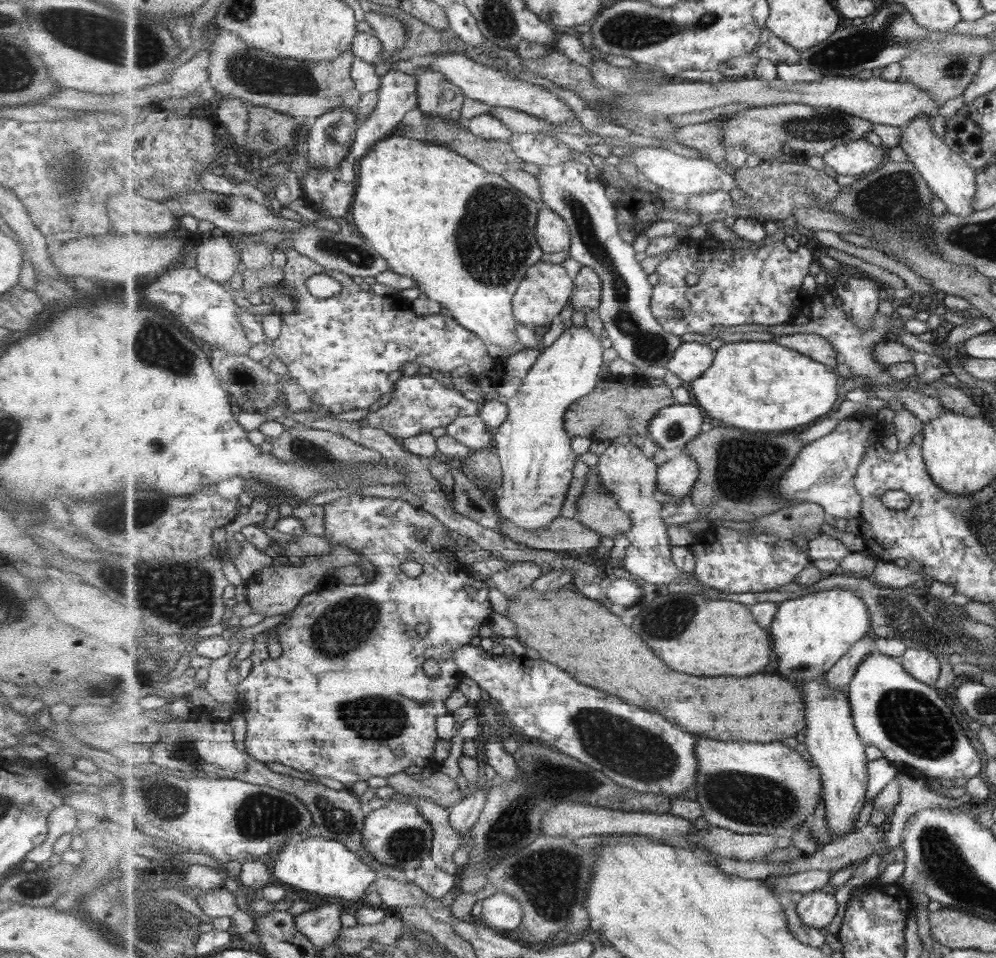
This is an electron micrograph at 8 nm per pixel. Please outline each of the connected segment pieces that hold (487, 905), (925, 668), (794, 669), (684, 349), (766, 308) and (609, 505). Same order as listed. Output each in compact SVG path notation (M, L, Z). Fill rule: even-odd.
M498 892L482 900L480 919L497 932L517 931L523 925L523 906L509 892Z
M908 648L901 657L901 662L916 680L933 687L941 676L941 659L942 657L930 650Z
M835 587L780 603L775 620L768 630L775 652L779 654L779 672L791 682L803 684L807 680L816 680L825 675L855 646L855 643L872 634L871 613L867 603L853 591Z
M684 342L675 351L673 358L667 363L667 368L683 381L692 382L701 378L714 363L716 351L701 342Z
M739 217L733 223L732 231L751 245L746 248L737 248L735 244L727 241L718 241L708 236L701 240L687 238L679 243L671 251L671 255L663 259L656 268L659 274L658 283L653 289L651 308L657 320L665 327L665 330L683 336L689 332L699 334L710 334L717 326L726 330L735 329L745 324L762 324L765 326L777 326L791 322L794 317L800 314L804 306L808 306L814 296L803 293L803 282L809 276L809 266L813 261L813 250L807 246L799 246L796 250L789 250L787 244L782 240L777 240L769 244L761 244L763 240L769 238L764 223L751 218ZM721 245L724 249L719 253L715 252L715 246ZM696 274L698 283L696 285L687 284L687 276ZM673 310L680 311L680 318L673 316Z
M597 467L589 468L589 472L586 474L584 490L576 501L576 514L578 515L578 521L582 522L584 526L603 537L611 539L620 534L626 535L633 528L634 521L631 520L630 514L622 509L614 493L607 492Z

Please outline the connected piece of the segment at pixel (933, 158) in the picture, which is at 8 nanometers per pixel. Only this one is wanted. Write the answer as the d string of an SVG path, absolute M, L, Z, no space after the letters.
M919 116L911 124L907 124L899 146L907 154L908 160L925 177L933 193L946 205L951 214L965 217L971 216L976 211L974 199L978 192L978 170L973 168L963 156L953 151L935 132L929 116Z

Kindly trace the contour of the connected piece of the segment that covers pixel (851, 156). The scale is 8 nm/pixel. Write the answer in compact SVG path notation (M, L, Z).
M863 138L835 146L823 156L823 160L837 174L859 176L877 170L886 160L886 156L886 148L873 146Z

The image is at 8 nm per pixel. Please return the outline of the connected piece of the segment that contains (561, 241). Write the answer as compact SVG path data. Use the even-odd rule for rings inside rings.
M544 206L538 214L536 237L545 252L569 254L572 242L570 224L554 210Z

